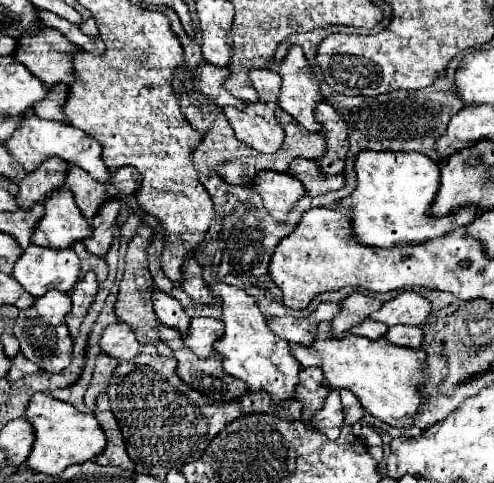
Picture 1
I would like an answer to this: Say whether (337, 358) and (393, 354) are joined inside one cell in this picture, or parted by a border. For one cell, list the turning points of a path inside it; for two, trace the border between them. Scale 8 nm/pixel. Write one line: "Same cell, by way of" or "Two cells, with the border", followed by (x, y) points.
Same cell, by way of (366, 357)

